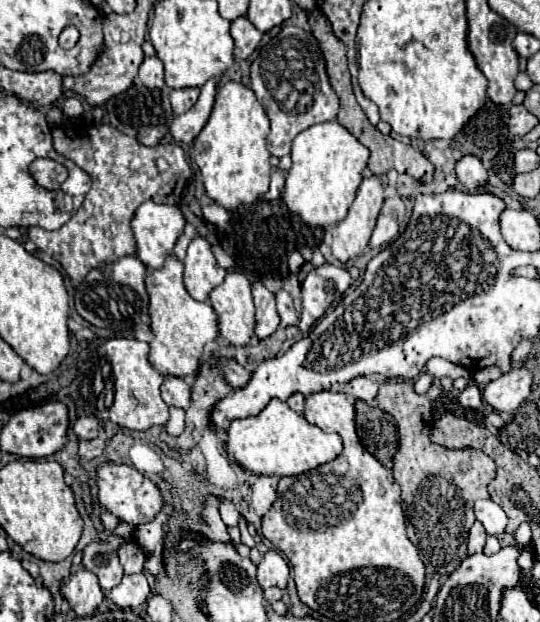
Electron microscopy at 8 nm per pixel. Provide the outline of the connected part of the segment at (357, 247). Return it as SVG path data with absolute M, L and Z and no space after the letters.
M370 171L364 173L364 179L358 187L358 195L350 205L346 219L340 221L334 229L332 253L338 261L346 263L364 253L382 203L384 203L384 183L374 173Z

